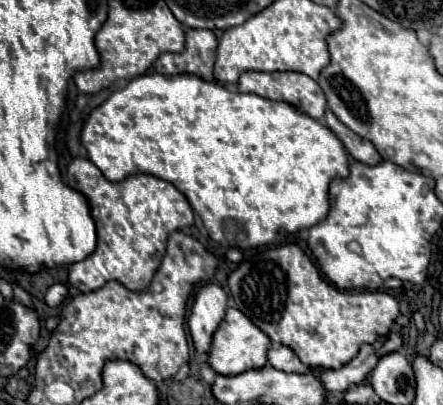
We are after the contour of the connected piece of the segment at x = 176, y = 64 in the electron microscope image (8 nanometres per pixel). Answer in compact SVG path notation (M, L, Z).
M187 30L187 48L181 54L161 54L155 60L159 74L193 74L213 82L217 38L211 30Z

